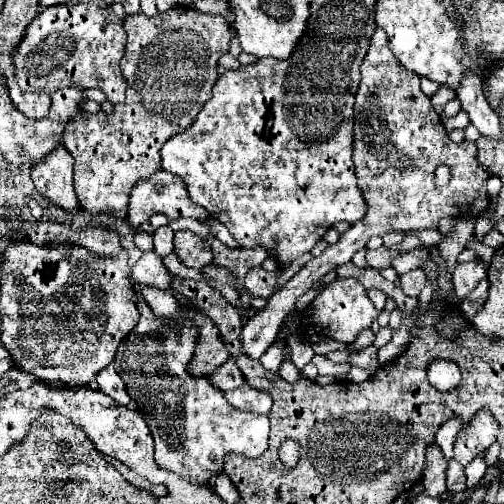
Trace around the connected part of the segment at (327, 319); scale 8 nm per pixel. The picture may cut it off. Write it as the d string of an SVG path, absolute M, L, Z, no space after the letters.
M337 278L327 284L309 306L309 326L315 326L315 332L323 330L323 336L351 344L361 330L371 328L377 314L379 312L375 310L373 302L367 298L367 290L359 286L359 282L355 282L353 278Z

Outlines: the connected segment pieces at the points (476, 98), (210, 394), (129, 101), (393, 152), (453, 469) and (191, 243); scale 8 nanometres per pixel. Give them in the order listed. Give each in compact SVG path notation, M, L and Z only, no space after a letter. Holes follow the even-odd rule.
M467 74L463 86L457 90L457 98L461 100L463 110L467 112L471 124L479 130L479 134L487 138L501 138L499 118L491 110L487 98L483 96L479 78L475 78L475 74Z
M153 250L145 252L131 268L131 280L137 290L139 322L117 348L115 370L123 378L129 396L135 400L137 410L143 414L151 430L157 466L187 478L195 486L211 486L213 478L223 472L227 454L259 458L267 450L269 418L229 406L223 392L215 390L207 378L193 378L193 374L187 372L187 362L193 358L197 338L193 326L195 312L187 312L183 318L175 318L175 322L155 318L139 290L141 286L167 290L187 310L195 310L193 304L187 298L181 298L173 288L173 274L165 268L163 259Z
M175 6L157 16L145 16L143 12L125 16L127 32L125 56L121 58L121 72L127 82L127 98L117 104L113 114L79 114L63 132L63 146L73 156L73 186L79 206L91 216L113 214L115 218L127 218L131 188L139 180L151 178L159 166L159 152L163 144L195 122L199 110L211 100L211 88L217 82L217 62L229 52L231 30L223 16L205 14L187 6Z
M377 28L373 38L371 38L371 46L369 52L361 64L361 84L357 90L357 98L355 98L355 144L353 144L353 162L355 162L355 174L357 174L357 186L363 192L363 198L367 200L367 216L353 224L351 230L347 230L341 240L333 246L327 246L327 250L317 256L311 258L277 294L273 294L269 298L269 304L265 310L259 310L255 318L251 318L245 326L243 332L239 336L239 342L243 344L243 352L249 354L249 358L259 358L275 340L277 340L277 332L281 322L285 320L285 316L295 310L295 302L299 300L301 294L305 294L313 282L317 282L321 276L325 276L329 270L333 270L339 264L347 264L351 262L351 256L365 248L365 244L369 242L369 238L373 236L381 236L381 234L389 234L395 230L407 232L407 230L419 230L419 228L437 228L439 220L443 216L451 216L451 218L477 218L471 216L469 212L483 212L489 206L489 194L485 190L485 182L489 178L489 174L479 166L477 162L477 146L473 142L461 142L455 144L449 140L439 114L435 112L435 108L431 106L431 98L425 96L421 92L421 78L415 76L411 70L405 70L399 60L393 56L393 52L389 50L389 42L387 42L387 34ZM447 164L451 168L451 180L445 186L437 186L435 184L435 168Z
M451 460L449 468L447 468L447 490L449 492L465 490L465 472L457 460Z
M193 232L175 234L173 244L175 244L173 252L179 256L181 264L187 266L187 268L201 270L207 264L211 264L211 260L213 260L209 244L205 240L201 240L199 236L195 236Z

